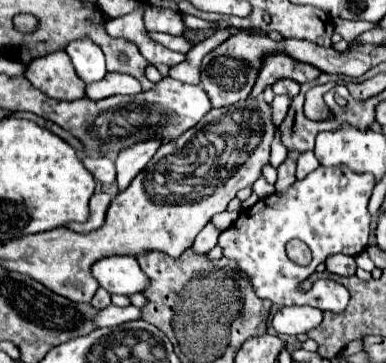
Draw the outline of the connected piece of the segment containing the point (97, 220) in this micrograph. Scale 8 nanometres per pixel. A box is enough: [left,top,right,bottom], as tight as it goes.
[66,192,112,234]

